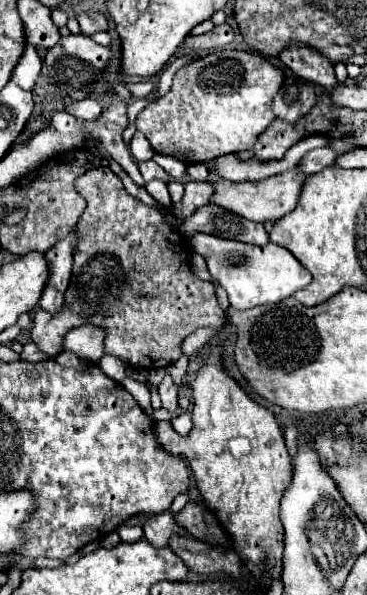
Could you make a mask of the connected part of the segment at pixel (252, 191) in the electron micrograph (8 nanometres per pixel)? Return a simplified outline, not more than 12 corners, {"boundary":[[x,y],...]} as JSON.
{"boundary":[[301,166],[257,182],[217,178],[211,202],[253,222],[295,210]]}

